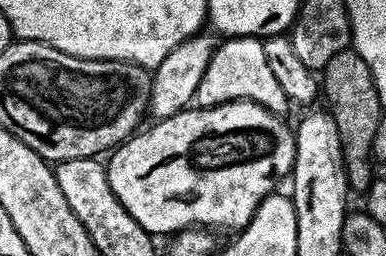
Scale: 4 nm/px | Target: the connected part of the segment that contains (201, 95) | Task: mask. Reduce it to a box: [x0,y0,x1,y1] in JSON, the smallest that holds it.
[192,36,290,113]

